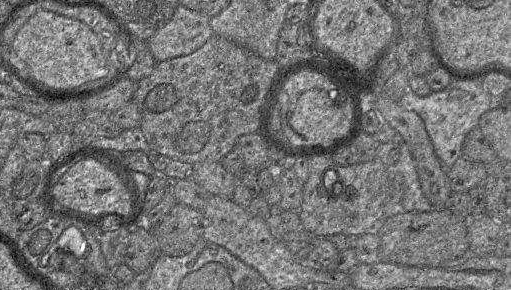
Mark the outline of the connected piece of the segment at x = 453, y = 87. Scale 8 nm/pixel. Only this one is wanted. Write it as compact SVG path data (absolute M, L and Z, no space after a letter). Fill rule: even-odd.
M452 80L443 90L432 91L426 96L407 90L398 102L403 108L421 117L435 153L447 170L462 156L466 136L478 127L480 117L494 106L495 99L486 89L484 81Z

